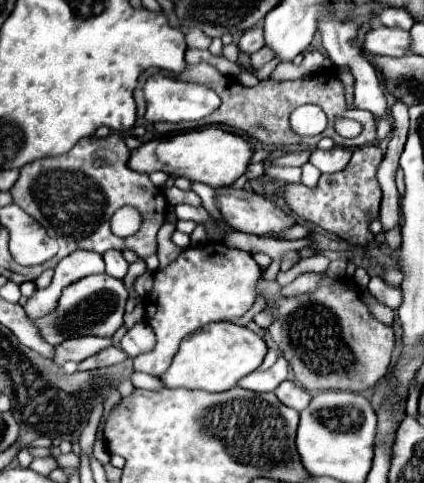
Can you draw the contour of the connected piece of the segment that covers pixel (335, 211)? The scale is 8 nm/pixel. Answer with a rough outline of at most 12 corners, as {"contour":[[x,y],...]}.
{"contour":[[378,145],[314,189],[286,185],[298,217],[352,245],[374,239],[382,191]]}

